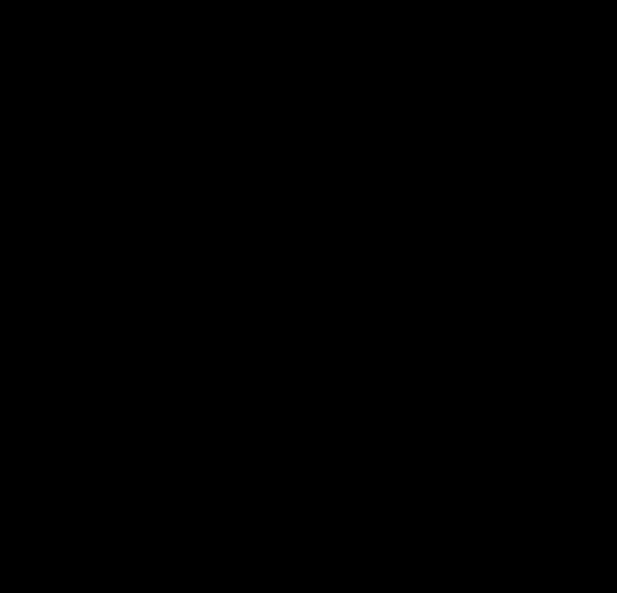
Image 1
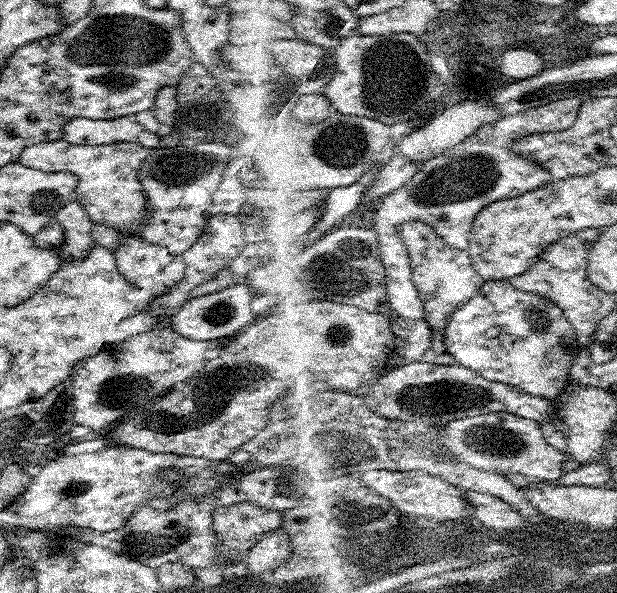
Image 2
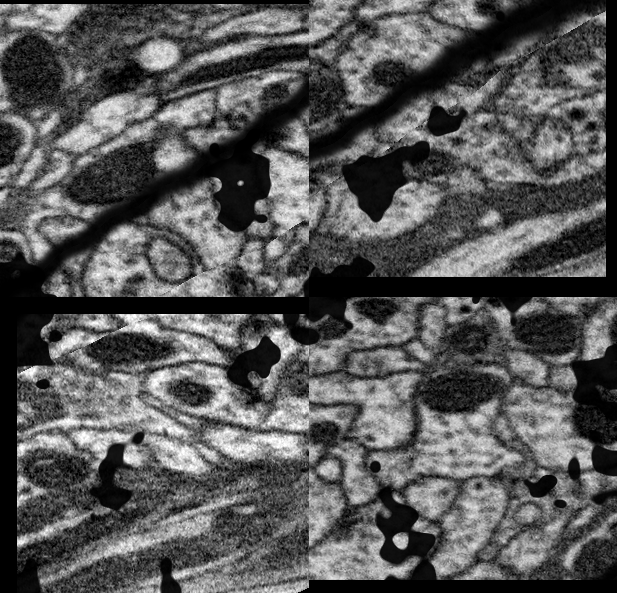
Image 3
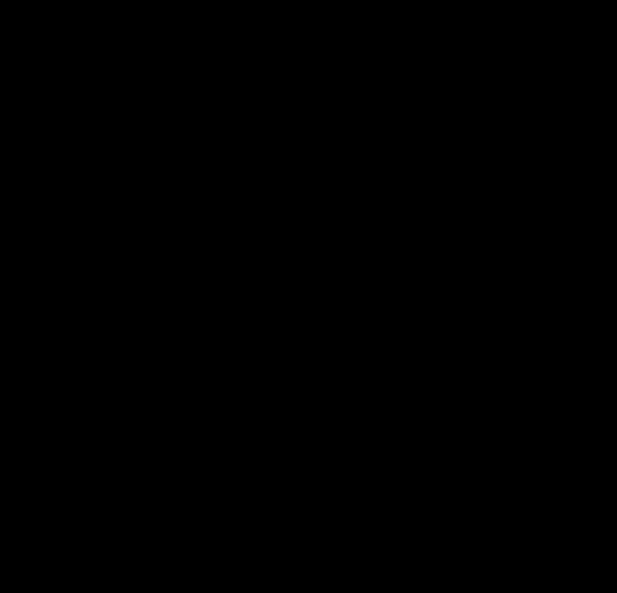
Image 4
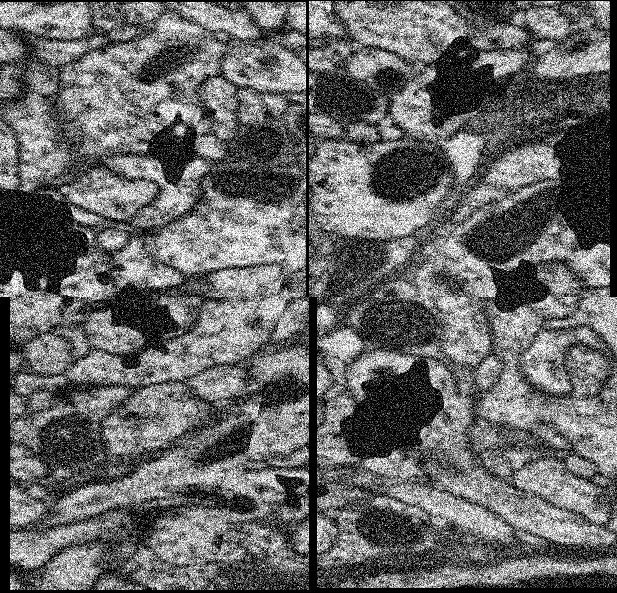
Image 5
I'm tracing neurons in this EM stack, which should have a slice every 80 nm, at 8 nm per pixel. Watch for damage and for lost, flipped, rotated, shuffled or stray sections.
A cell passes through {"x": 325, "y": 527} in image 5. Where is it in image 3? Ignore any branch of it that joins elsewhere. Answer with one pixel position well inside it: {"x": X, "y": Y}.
{"x": 554, "y": 140}

